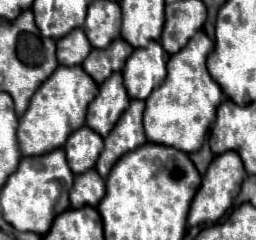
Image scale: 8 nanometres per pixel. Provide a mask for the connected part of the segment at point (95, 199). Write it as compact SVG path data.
M88 169L86 173L80 173L74 179L74 185L70 189L70 203L74 209L78 209L82 205L96 207L100 203L100 199L104 197L104 193L106 193L104 179L98 175L96 169Z

